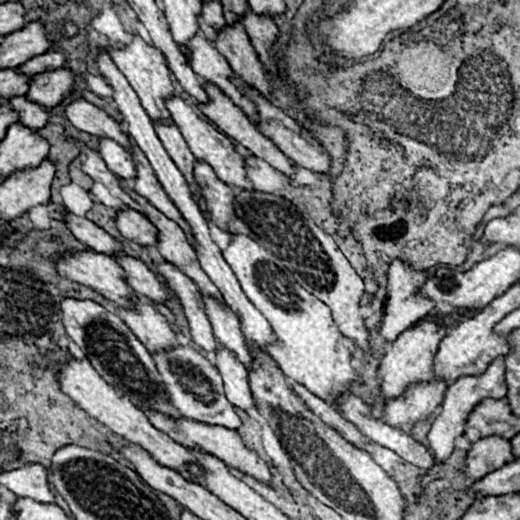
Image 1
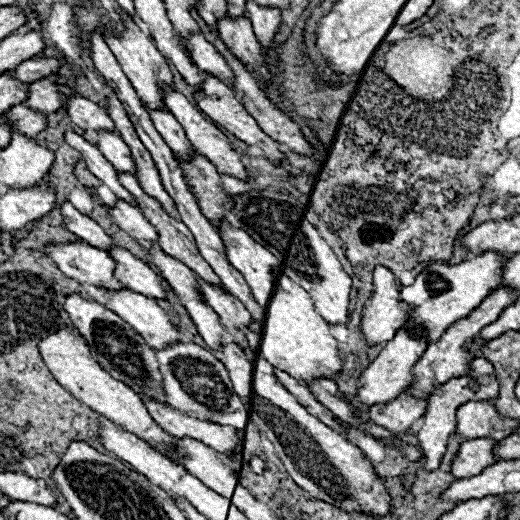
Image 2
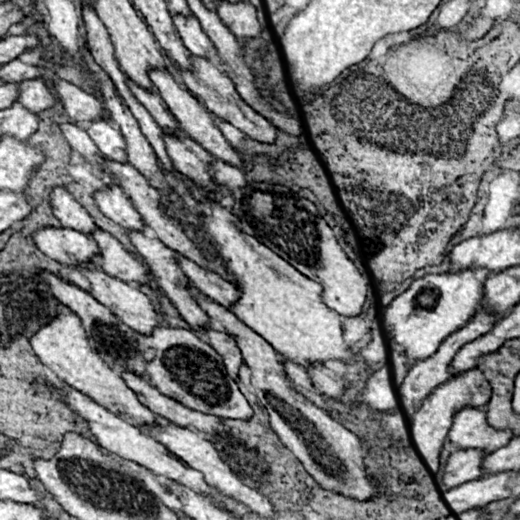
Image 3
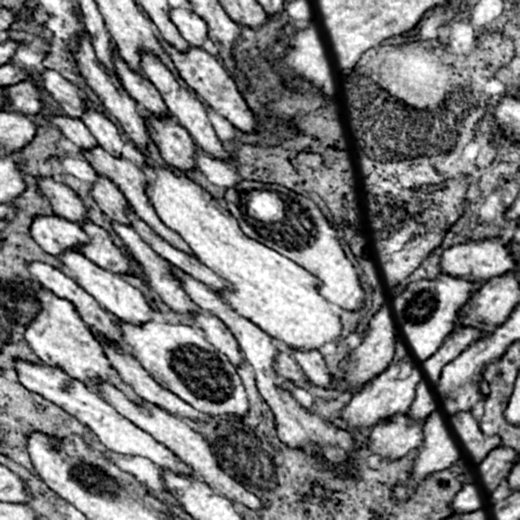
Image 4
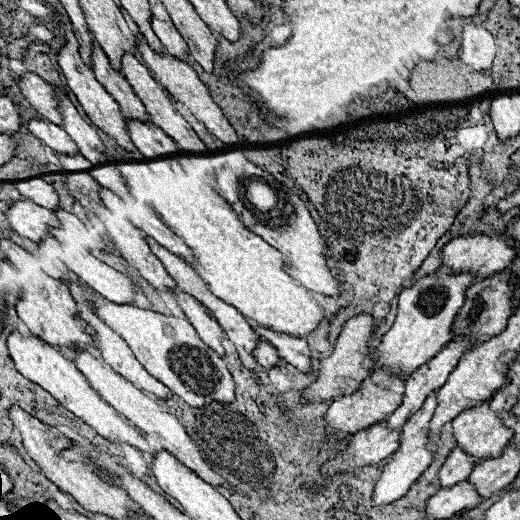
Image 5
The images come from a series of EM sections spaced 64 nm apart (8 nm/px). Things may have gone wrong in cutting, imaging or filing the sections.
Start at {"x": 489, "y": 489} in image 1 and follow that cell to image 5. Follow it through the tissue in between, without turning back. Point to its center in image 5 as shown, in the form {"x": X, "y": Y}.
{"x": 448, "y": 504}

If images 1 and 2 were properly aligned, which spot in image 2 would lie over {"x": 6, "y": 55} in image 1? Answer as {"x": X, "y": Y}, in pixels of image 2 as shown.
{"x": 9, "y": 56}

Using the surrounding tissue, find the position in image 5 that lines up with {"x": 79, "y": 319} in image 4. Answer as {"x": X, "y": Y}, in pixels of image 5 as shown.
{"x": 77, "y": 306}

